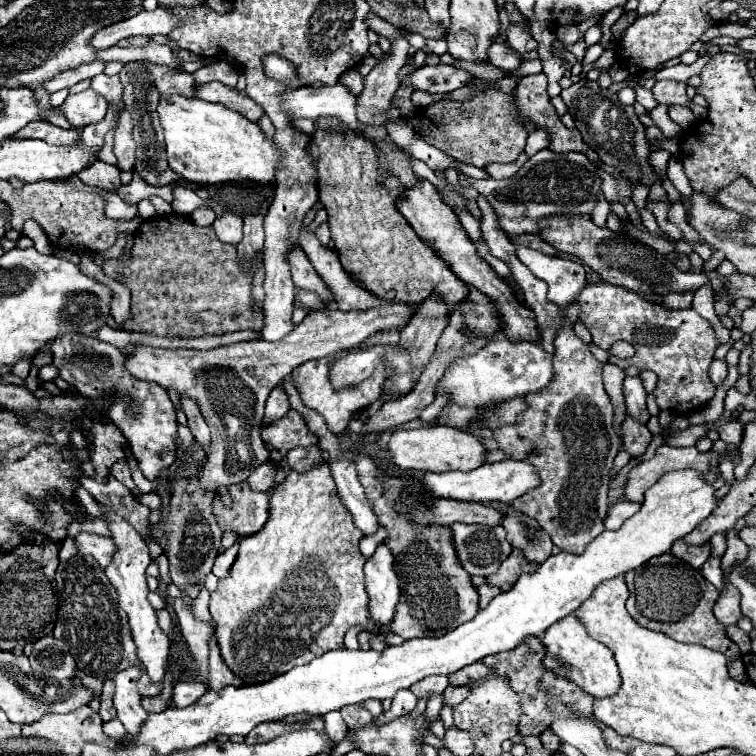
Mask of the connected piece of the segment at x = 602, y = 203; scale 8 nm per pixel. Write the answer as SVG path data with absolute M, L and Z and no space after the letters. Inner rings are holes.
M600 197L593 210L592 221L599 227L606 226L607 216L610 211L610 204L608 203L604 197Z

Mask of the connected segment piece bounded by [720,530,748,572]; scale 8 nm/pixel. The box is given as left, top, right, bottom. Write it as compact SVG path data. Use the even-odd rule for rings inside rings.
M728 530L726 532L726 544L728 544L728 548L726 548L724 556L720 558L724 572L730 570L734 562L742 562L746 558L746 554L748 554L748 546L740 540L736 530Z

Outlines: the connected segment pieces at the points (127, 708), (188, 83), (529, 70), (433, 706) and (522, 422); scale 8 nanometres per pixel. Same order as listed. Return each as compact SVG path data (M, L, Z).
M130 666L114 676L114 684L116 684L114 708L126 732L132 732L132 734L138 732L140 724L146 720L146 710L142 708L142 696L138 692L140 676L142 676L142 670L138 666Z
M140 60L140 64L144 64L148 68L148 72L154 76L154 84L156 90L160 92L162 98L168 98L172 94L180 94L180 96L194 96L194 78L192 74L184 72L184 70L176 70L176 68L166 68L160 64L148 64L146 60Z
M539 59L525 60L521 63L518 69L514 71L506 71L506 77L538 74L542 72L542 70L542 63Z
M430 694L428 706L426 706L426 718L436 720L440 716L440 710L442 710L442 694Z
M562 316L562 324L554 338L554 380L548 388L536 394L526 394L526 410L520 412L516 422L502 424L492 430L498 448L510 460L528 460L534 464L536 474L540 474L540 486L528 490L524 496L516 498L516 510L538 520L538 524L548 530L552 544L562 546L562 551L582 554L588 542L592 542L600 532L604 532L604 518L608 512L608 472L612 460L620 450L620 438L612 432L612 404L602 386L602 364L592 356L588 344L582 342L572 328L572 322Z

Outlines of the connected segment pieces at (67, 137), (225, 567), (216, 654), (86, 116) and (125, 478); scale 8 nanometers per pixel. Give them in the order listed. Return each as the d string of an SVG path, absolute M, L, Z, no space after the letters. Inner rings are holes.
M32 122L32 124L24 126L20 132L16 132L12 138L16 138L16 140L38 138L38 140L44 140L46 144L68 146L68 144L76 144L76 140L80 140L80 132L72 130L72 128L64 130L64 128L52 126L50 122Z
M236 542L234 546L230 546L226 552L222 552L222 554L218 554L218 556L216 556L216 562L214 562L214 568L212 568L212 572L214 572L218 578L224 578L224 576L228 576L228 572L230 572L230 566L234 564L234 558L236 558L236 554L238 554L238 542Z
M216 638L210 640L210 688L212 690L220 690L224 686L240 686L240 678L236 678L224 664L224 660L220 658L220 650L218 650L218 644L216 644Z
M92 88L80 92L80 94L70 94L66 98L68 106L64 106L64 114L72 126L88 126L92 122L100 122L106 114L106 98L94 92Z
M118 460L114 466L112 466L112 476L116 476L120 482L124 482L130 490L136 490L136 486L134 486L134 482L132 482L132 476L130 476L130 470L128 470L128 464L126 464L126 460Z

